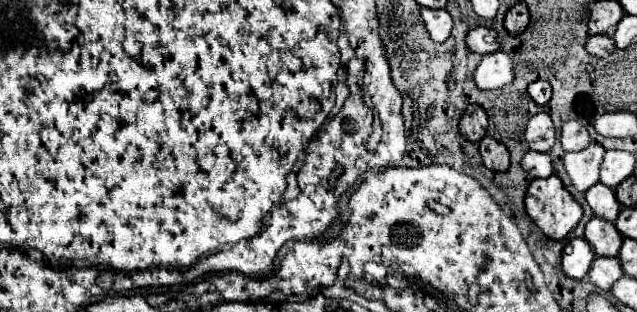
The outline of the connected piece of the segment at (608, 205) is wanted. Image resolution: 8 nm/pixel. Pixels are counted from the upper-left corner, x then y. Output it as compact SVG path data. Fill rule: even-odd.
M598 182L584 196L586 196L586 202L592 208L594 216L604 218L604 220L610 220L610 222L614 222L614 218L618 218L620 206L618 206L618 200L614 198L614 190L610 190L608 186L602 186Z

